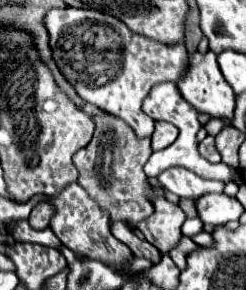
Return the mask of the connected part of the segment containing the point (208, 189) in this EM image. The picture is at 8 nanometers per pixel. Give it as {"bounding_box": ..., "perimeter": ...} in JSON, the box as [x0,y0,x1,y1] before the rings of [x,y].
{"bounding_box":[157,169,225,199],"perimeter":[[[167,169],[167,173],[157,177],[157,181],[163,185],[163,189],[175,193],[177,197],[189,199],[199,199],[207,193],[223,193],[225,187],[223,181],[207,181],[187,169]]]}

